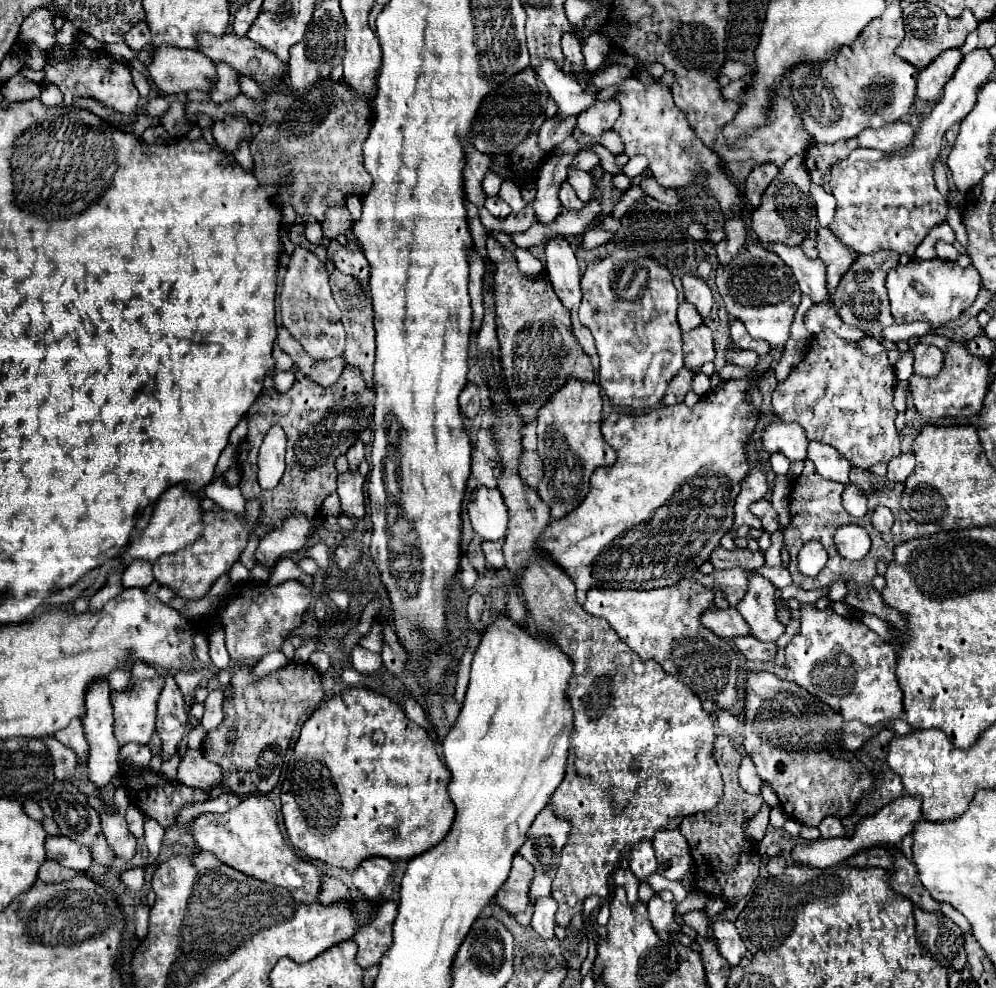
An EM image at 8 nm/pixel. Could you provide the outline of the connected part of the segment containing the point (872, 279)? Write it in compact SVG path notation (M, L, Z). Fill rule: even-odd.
M882 250L868 256L858 256L858 260L850 266L846 276L840 280L838 288L832 294L832 302L838 306L840 318L856 328L866 330L868 334L874 334L878 338L880 330L892 324L890 320L890 308L888 308L888 294L886 294L886 274L890 268L898 264L898 254L892 250Z

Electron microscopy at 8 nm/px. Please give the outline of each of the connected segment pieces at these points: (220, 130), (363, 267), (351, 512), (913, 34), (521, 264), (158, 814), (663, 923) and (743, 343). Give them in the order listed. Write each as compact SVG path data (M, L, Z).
M230 114L230 116L224 116L222 120L214 120L212 132L214 132L216 144L220 148L226 148L228 152L234 152L242 138L252 138L250 122L242 114Z
M332 240L328 246L328 260L336 266L336 270L340 270L342 274L354 276L356 280L360 280L362 288L368 288L370 266L362 248L354 240L350 240L346 246Z
M358 472L338 474L338 496L342 512L350 518L364 518L364 476Z
M928 2L910 3L904 6L903 21L906 24L906 38L896 48L896 54L916 68L926 68L938 54L950 48L962 48L966 36L978 28L978 20L970 10L964 10L960 16L950 18L938 6Z
M517 248L513 251L513 256L518 263L519 271L529 277L538 275L545 269L543 263L526 249Z
M136 770L126 772L126 782L134 804L150 818L158 820L164 828L174 824L178 810L190 802L204 802L212 792L184 786L180 782L168 782L166 778L150 772Z
M658 894L648 902L648 916L658 936L670 936L680 932L680 924L674 920L676 902L664 902Z
M732 320L732 324L730 324L730 338L732 338L734 346L738 346L742 350L752 350L752 352L756 352L760 356L764 356L764 354L770 352L770 346L766 342L750 338L748 332L746 332L746 328L744 328L744 324L740 324L738 320Z

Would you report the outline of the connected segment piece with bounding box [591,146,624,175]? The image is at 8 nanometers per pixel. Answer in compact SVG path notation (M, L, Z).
M592 146L591 150L598 155L604 171L611 175L624 174L623 166L618 166L614 162L614 156L608 150L602 148L602 146Z

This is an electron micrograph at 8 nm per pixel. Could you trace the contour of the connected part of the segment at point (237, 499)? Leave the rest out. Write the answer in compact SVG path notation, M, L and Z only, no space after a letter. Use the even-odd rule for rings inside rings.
M218 478L216 482L208 484L208 486L204 488L204 492L206 492L206 496L208 496L210 500L214 500L220 508L224 508L224 510L228 510L228 512L234 512L236 516L244 516L244 512L246 512L246 510L244 510L246 502L244 502L244 498L242 498L238 486L230 488L230 486L224 484L224 478Z

